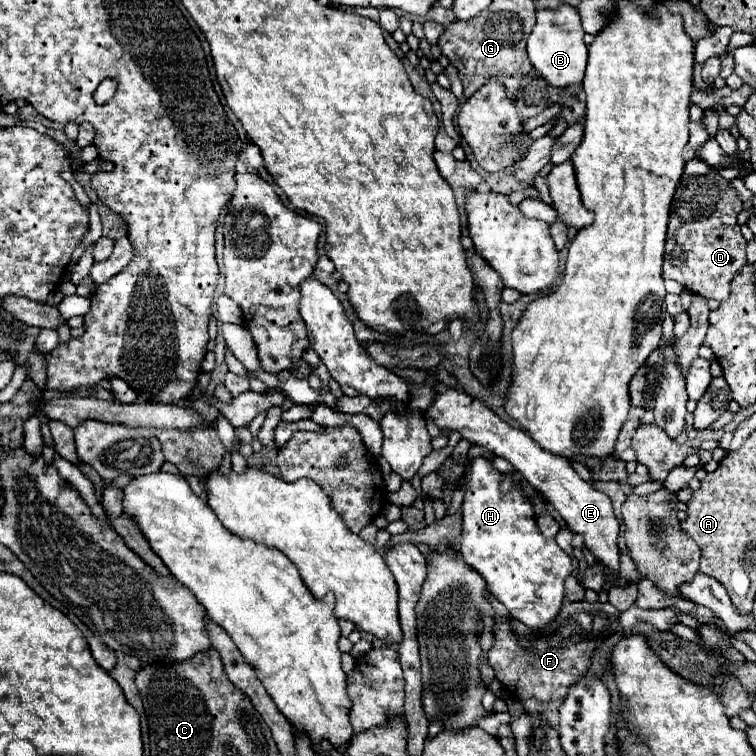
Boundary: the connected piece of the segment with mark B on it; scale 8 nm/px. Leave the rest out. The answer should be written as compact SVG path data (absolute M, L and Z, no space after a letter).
M560 4L558 8L540 8L536 12L536 24L528 36L528 56L532 66L544 76L544 80L556 88L566 88L570 84L582 84L588 48L584 44L584 30L580 24L580 14L570 4Z

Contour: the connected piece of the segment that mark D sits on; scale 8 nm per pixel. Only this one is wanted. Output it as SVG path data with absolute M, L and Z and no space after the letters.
M696 158L686 162L684 174L680 178L680 184L676 188L672 208L670 208L662 276L680 282L686 290L700 294L704 298L714 298L720 302L726 300L730 294L730 282L734 274L746 264L746 240L742 238L740 226L736 222L740 212L742 212L742 200L728 180L724 180L714 168L708 168Z

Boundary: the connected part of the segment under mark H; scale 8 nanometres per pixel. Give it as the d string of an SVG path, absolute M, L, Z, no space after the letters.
M472 458L468 462L464 472L466 490L464 490L464 502L462 502L462 536L460 536L462 558L468 566L472 566L472 570L484 576L484 582L488 584L490 594L508 608L512 618L524 622L530 628L542 628L550 620L554 620L556 614L560 612L562 598L566 594L564 580L572 574L570 556L556 544L554 538L542 536L542 532L536 526L534 508L528 502L528 498L522 494L516 482L506 494L500 492L502 478L504 476L486 458Z

